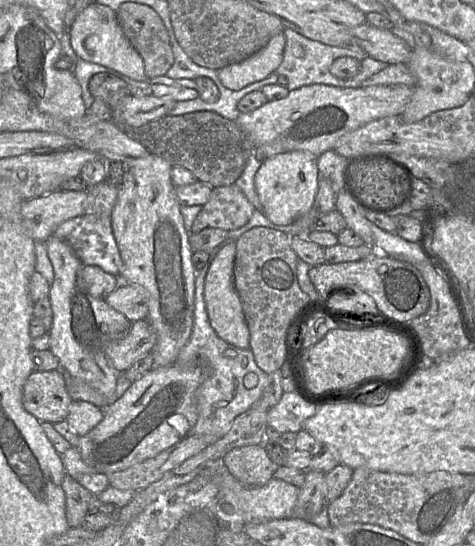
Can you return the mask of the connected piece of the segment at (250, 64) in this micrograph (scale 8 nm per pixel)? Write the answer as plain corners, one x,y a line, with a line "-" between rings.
283,32
272,37
259,51
245,60
217,70
221,83
233,91
267,78
283,60
286,39

